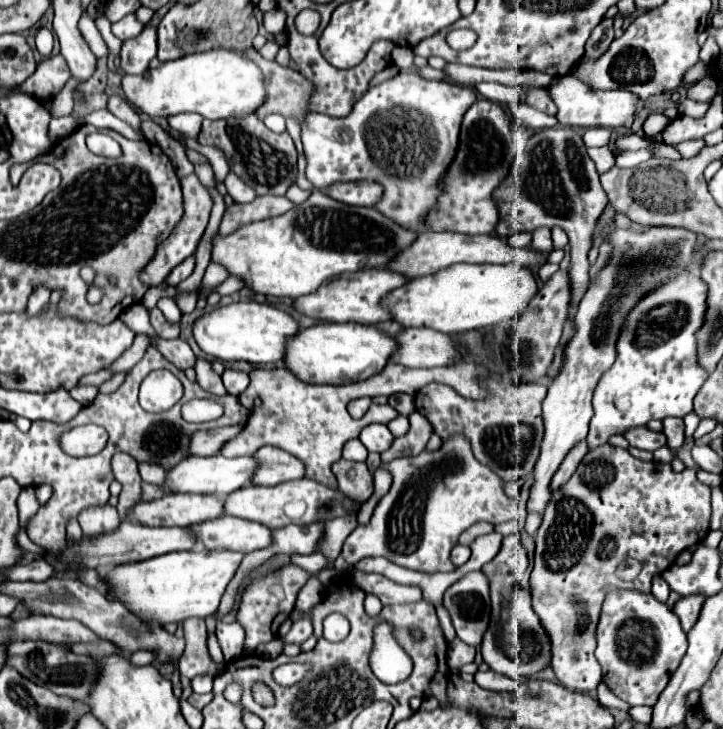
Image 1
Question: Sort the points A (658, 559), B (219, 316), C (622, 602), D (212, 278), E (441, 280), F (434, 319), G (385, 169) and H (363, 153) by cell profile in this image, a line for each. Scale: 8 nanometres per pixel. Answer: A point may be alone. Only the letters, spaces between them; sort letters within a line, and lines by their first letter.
A
B
C
D
E F
G H

